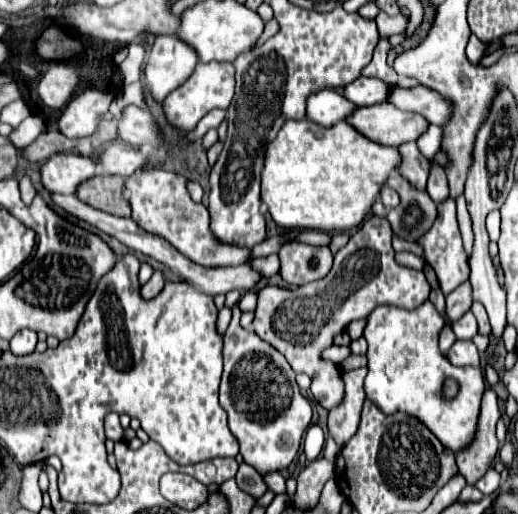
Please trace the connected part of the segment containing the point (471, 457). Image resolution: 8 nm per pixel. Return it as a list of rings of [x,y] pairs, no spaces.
[[[490,388],[482,398],[482,414],[478,422],[478,432],[474,442],[456,454],[460,474],[466,478],[468,484],[476,484],[491,467],[492,460],[498,450],[498,440],[494,434],[496,422],[500,418],[498,410],[498,394]]]

